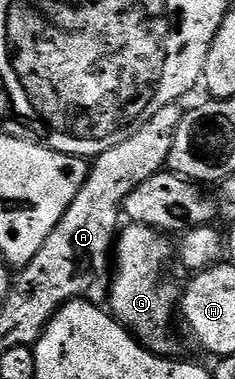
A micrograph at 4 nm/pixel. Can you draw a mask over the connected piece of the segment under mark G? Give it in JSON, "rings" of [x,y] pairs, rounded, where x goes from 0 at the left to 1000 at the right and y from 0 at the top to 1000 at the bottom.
{"rings":[[[549,586],[540,596],[506,612],[485,641],[494,728],[477,736],[468,828],[540,873],[557,873],[630,923],[698,942],[719,934],[732,839],[753,839],[757,802],[774,786],[766,757],[698,747],[698,702],[711,699],[715,681],[736,681],[740,652],[736,644],[715,644],[719,623],[655,599],[566,586]]]}

